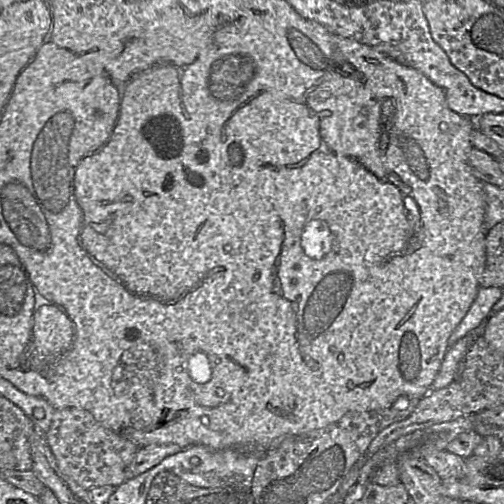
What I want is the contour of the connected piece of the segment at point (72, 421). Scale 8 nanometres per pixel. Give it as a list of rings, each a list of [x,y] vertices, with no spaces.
[[[78,408],[56,409],[44,436],[60,472],[86,490],[124,483],[126,468],[140,449],[132,441],[104,428],[89,411]]]

